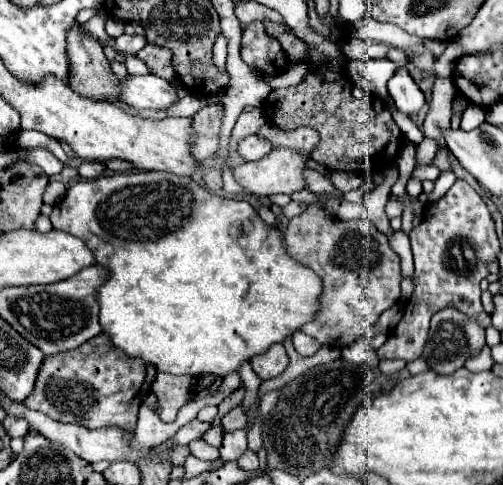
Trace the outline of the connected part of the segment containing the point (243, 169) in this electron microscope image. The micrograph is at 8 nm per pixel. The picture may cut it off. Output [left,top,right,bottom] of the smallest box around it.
[234,149,306,197]

